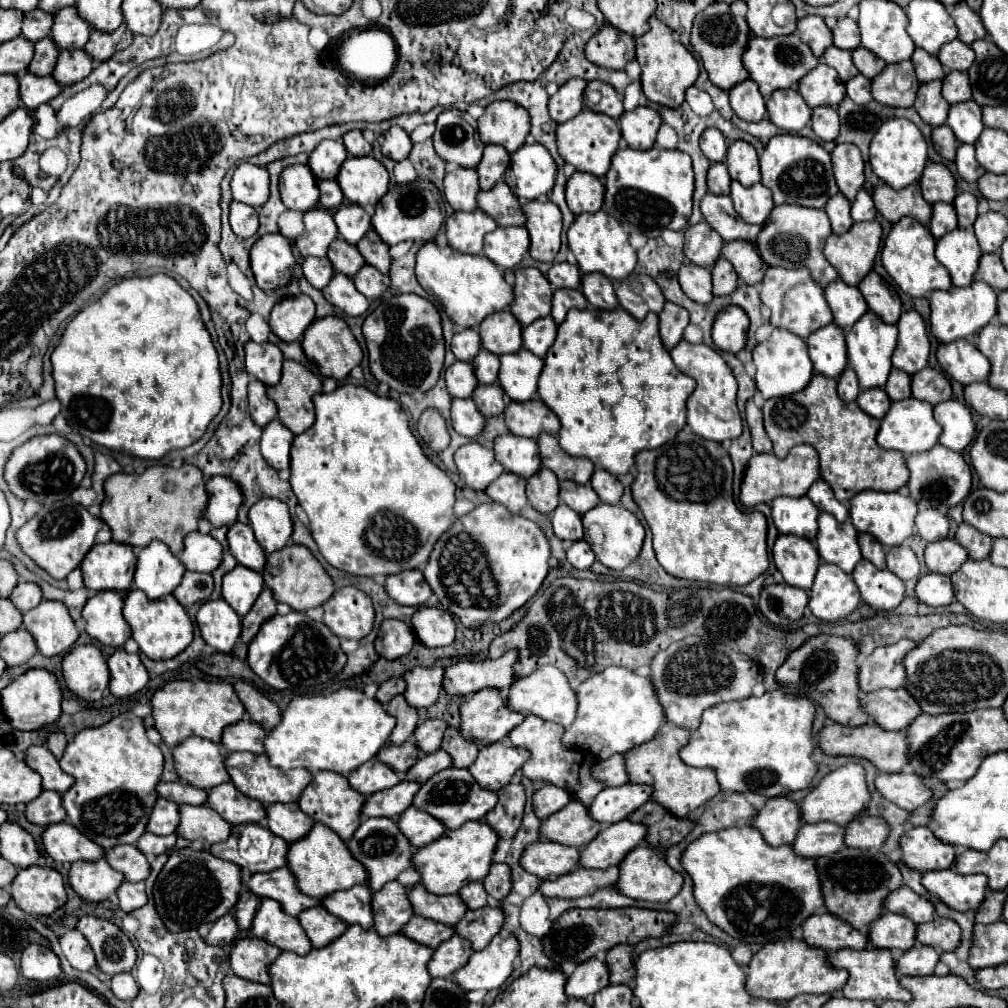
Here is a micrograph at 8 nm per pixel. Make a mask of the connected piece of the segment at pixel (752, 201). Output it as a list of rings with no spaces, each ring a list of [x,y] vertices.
[[[732,181],[732,201],[736,213],[746,221],[754,225],[764,225],[774,201],[772,201],[772,191],[764,187],[762,183],[756,183],[754,187],[742,187],[738,181]]]

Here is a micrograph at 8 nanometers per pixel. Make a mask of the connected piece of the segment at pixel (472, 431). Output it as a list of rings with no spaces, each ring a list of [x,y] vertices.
[[[472,399],[452,401],[452,427],[456,433],[466,437],[480,437],[484,423],[486,419],[482,413],[478,413],[478,407]]]

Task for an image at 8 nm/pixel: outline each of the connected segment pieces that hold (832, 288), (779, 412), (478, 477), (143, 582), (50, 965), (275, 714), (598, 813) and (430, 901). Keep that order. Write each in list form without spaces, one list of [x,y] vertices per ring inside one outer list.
[[[836,279],[826,289],[826,301],[834,313],[834,323],[842,329],[852,327],[866,311],[868,305],[858,287],[848,287],[844,281]]]
[[[816,373],[804,391],[764,403],[764,427],[774,443],[774,455],[782,459],[794,445],[810,441],[820,455],[822,479],[840,501],[850,501],[856,493],[866,489],[898,491],[910,477],[904,455],[878,447],[876,433],[880,421],[868,417],[856,403],[844,403],[836,393],[836,385],[836,379]]]
[[[480,443],[462,445],[456,451],[454,459],[462,481],[476,491],[484,491],[494,479],[504,473],[504,467],[496,461],[494,451],[486,449]]]
[[[152,541],[138,553],[134,587],[144,591],[150,599],[160,599],[180,585],[184,571],[186,567],[172,551],[168,551],[168,545]]]
[[[28,945],[22,953],[20,973],[24,979],[44,983],[44,981],[56,979],[62,973],[62,969],[52,949],[42,947],[42,945]]]
[[[236,681],[234,691],[252,721],[256,721],[258,725],[262,725],[266,729],[272,729],[274,725],[278,725],[280,709],[268,697],[264,697],[260,691],[256,691],[252,685],[248,685],[244,681]]]
[[[620,785],[620,787],[608,787],[602,789],[592,805],[588,807],[590,817],[596,823],[616,823],[626,819],[632,811],[636,811],[640,805],[644,805],[652,795],[652,787],[648,785]]]
[[[416,885],[408,891],[408,901],[414,909],[414,915],[428,917],[430,921],[444,923],[448,927],[456,925],[460,917],[464,917],[466,907],[460,897],[456,895],[432,895],[422,885]]]

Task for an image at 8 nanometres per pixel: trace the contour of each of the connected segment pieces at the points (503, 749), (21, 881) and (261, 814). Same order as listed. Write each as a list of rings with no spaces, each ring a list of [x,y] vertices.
[[[500,741],[482,747],[476,761],[468,767],[468,771],[482,789],[498,791],[510,783],[512,775],[524,765],[526,759],[526,749]]]
[[[28,867],[10,885],[14,903],[30,915],[50,915],[66,903],[66,885],[52,867]]]
[[[230,781],[224,785],[216,785],[216,789],[210,789],[206,803],[214,811],[218,811],[220,817],[230,825],[260,823],[266,817],[264,805],[256,799],[244,797]]]

